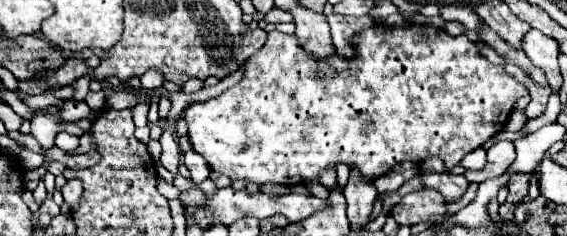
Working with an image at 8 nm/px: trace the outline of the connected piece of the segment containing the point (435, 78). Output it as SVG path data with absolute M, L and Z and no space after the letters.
M375 24L359 34L355 34L353 38L353 46L355 46L355 56L351 58L343 58L337 52L327 56L325 60L315 58L313 54L307 54L307 50L303 50L303 46L299 46L299 40L295 38L295 34L283 34L279 30L273 30L267 34L267 42L261 50L257 50L247 62L245 62L245 72L239 84L235 84L233 88L225 90L221 96L211 98L203 104L191 104L185 110L185 120L187 120L187 128L189 128L189 140L195 152L199 152L207 164L211 166L213 172L219 172L231 180L245 180L245 182L255 182L257 186L263 184L285 184L285 186L295 186L295 184L319 184L319 174L323 170L335 170L337 164L347 164L349 168L359 170L365 178L369 180L377 180L381 176L385 176L387 172L391 172L395 168L395 164L401 164L405 160L411 162L421 162L427 158L441 158L445 162L447 170L453 170L455 166L459 166L459 162L463 160L465 154L477 150L479 146L483 146L491 136L499 134L513 110L513 104L521 98L527 96L527 88L523 84L519 84L513 76L509 76L503 66L495 66L491 64L487 58L483 58L475 44L467 38L467 36L451 36L441 28L433 28L433 26L403 26L403 28L389 28L389 26L381 26Z

